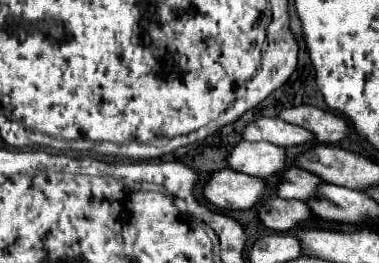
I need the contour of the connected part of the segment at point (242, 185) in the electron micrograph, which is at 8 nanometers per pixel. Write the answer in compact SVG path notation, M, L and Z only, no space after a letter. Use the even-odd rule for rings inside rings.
M227 168L211 176L203 194L219 210L249 210L261 200L265 188L265 178Z

